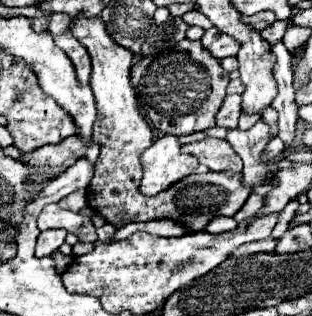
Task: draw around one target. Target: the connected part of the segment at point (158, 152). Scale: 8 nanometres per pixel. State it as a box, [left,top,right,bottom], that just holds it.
[140,134,198,196]

